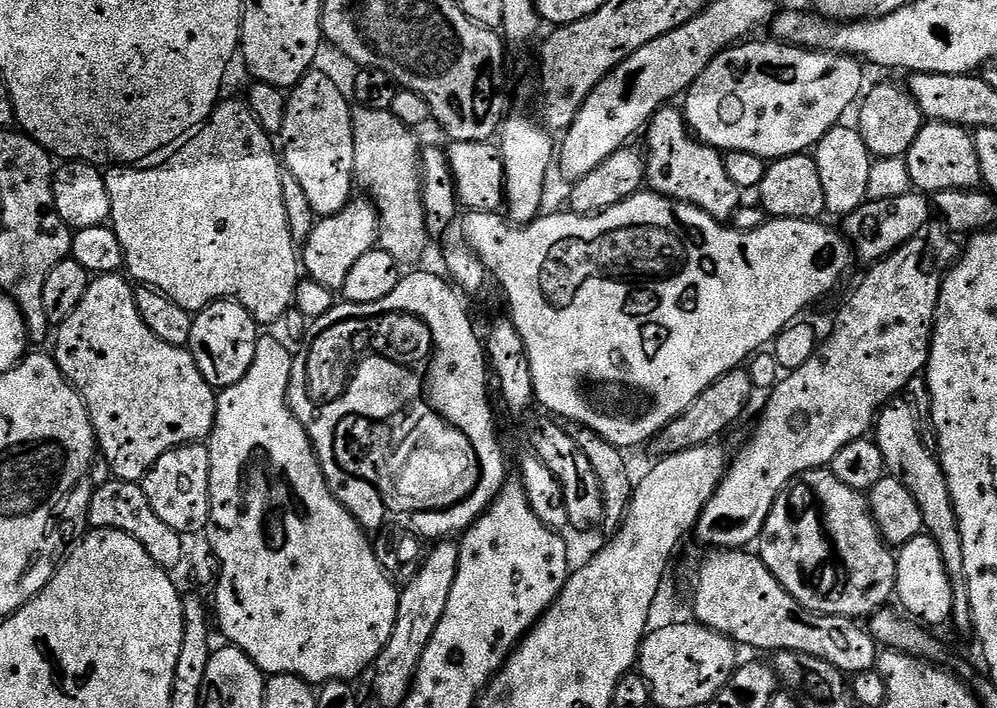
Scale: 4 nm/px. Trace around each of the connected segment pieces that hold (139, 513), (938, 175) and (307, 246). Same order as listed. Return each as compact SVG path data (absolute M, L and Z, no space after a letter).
M113 478L107 480L101 488L95 489L88 503L88 528L109 528L130 534L144 547L146 554L154 558L159 568L170 570L181 559L181 533L170 530L170 526L166 526L166 522L154 514L143 487L137 481Z
M941 120L925 123L918 138L914 138L914 146L910 146L906 159L912 186L917 193L947 194L959 188L976 190L981 187L978 150L975 148L973 133L959 124L944 124Z
M354 198L338 214L317 219L307 242L302 245L302 268L314 282L333 290L343 289L354 262L377 247L380 218L371 199Z

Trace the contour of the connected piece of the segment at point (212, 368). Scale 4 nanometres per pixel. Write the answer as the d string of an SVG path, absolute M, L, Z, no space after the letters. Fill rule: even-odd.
M216 300L195 313L187 349L191 352L202 378L211 388L223 390L246 378L246 370L254 362L258 339L256 320L235 300Z

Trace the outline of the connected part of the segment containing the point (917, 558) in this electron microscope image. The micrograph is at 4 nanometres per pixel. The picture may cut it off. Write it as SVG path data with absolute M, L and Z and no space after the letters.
M921 534L910 538L910 542L899 545L896 557L896 595L895 599L900 600L899 607L911 619L925 625L936 626L932 624L949 623L952 620L952 603L954 594L952 593L952 579L948 576L946 562L942 558L942 550L934 542L934 538L927 534Z

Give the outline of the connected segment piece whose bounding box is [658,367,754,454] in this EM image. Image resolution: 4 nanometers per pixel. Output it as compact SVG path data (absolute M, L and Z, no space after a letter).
M738 367L718 378L677 420L670 422L661 430L658 434L661 453L685 452L703 444L713 443L720 438L716 436L722 435L743 414L744 407L752 395L754 389L750 382L750 374L743 367Z

